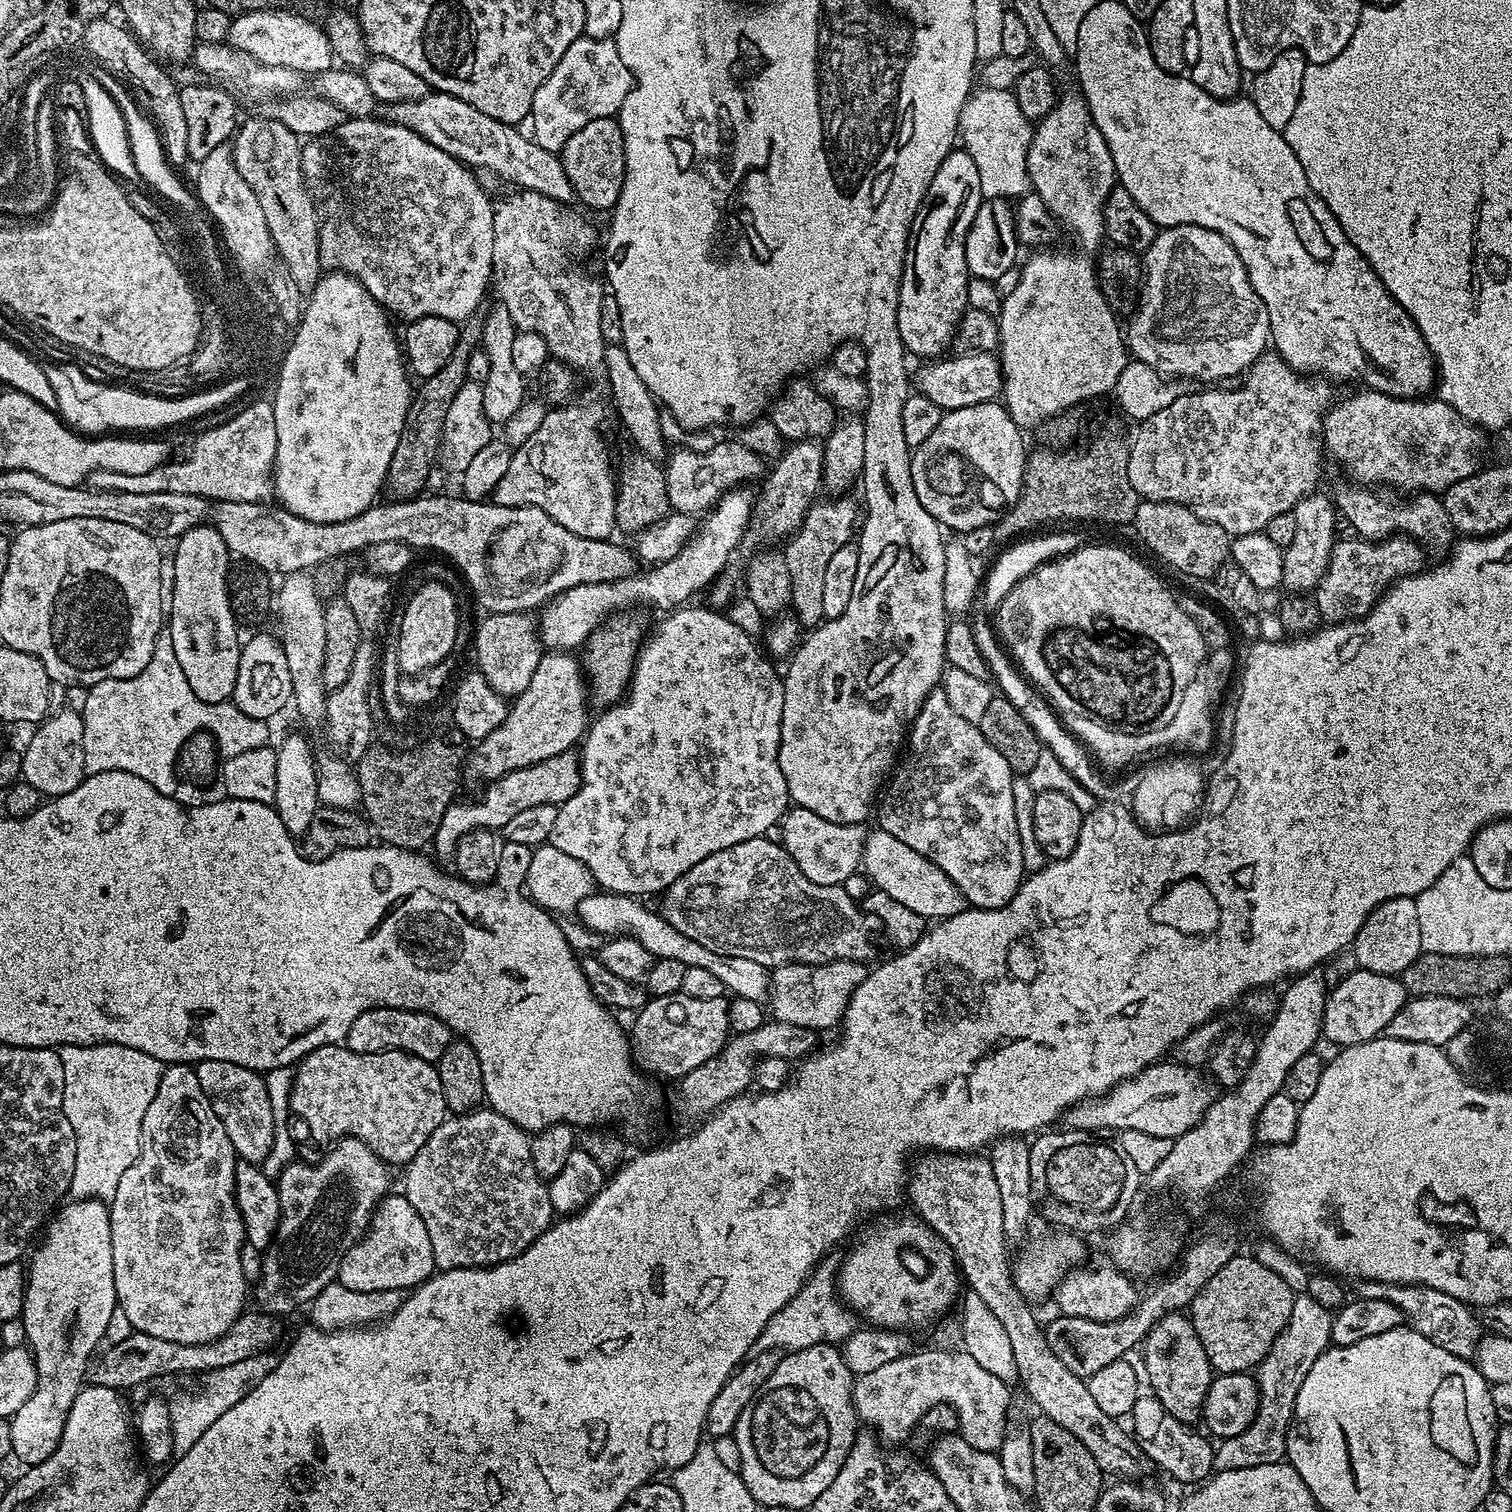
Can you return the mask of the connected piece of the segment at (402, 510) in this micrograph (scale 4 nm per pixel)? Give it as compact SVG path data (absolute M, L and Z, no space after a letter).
M428 495L392 500L390 504L378 502L362 514L338 523L310 522L309 519L294 515L283 507L272 508L267 503L224 501L211 505L210 522L222 536L231 555L244 558L245 563L261 568L266 573L278 572L280 576L311 571L330 558L360 549L363 551L378 542L398 541L414 550L436 549L452 558L460 568L459 573L471 595L474 594L477 602L484 608L483 611L490 614L533 611L574 586L618 581L619 578L635 575L638 570L638 561L629 549L627 551L614 543L614 540L582 538L554 522L540 507L506 507L488 500L470 500L462 496L448 498Z

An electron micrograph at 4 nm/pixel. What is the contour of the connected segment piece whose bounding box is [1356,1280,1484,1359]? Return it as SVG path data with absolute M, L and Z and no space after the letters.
M1363 1280L1357 1285L1358 1298L1381 1299L1398 1306L1409 1327L1442 1350L1447 1350L1450 1354L1464 1359L1471 1359L1475 1355L1476 1346L1484 1335L1484 1328L1479 1317L1460 1299L1425 1284L1392 1284L1383 1283L1381 1280Z

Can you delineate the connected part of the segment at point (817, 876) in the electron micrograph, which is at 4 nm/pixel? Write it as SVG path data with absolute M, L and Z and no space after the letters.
M797 806L789 807L779 825L779 839L784 848L794 858L798 870L802 870L805 880L818 886L844 886L849 882L852 871L861 867L864 858L864 838L866 828L861 824L839 824L824 821L813 811Z

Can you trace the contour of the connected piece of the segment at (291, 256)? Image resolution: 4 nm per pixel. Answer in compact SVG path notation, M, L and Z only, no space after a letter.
M271 115L252 116L240 129L235 129L230 140L232 161L242 174L246 186L254 190L254 198L266 214L272 247L278 260L292 277L293 284L304 294L310 294L320 281L320 220L316 204L304 183L300 149L301 137L296 136Z

